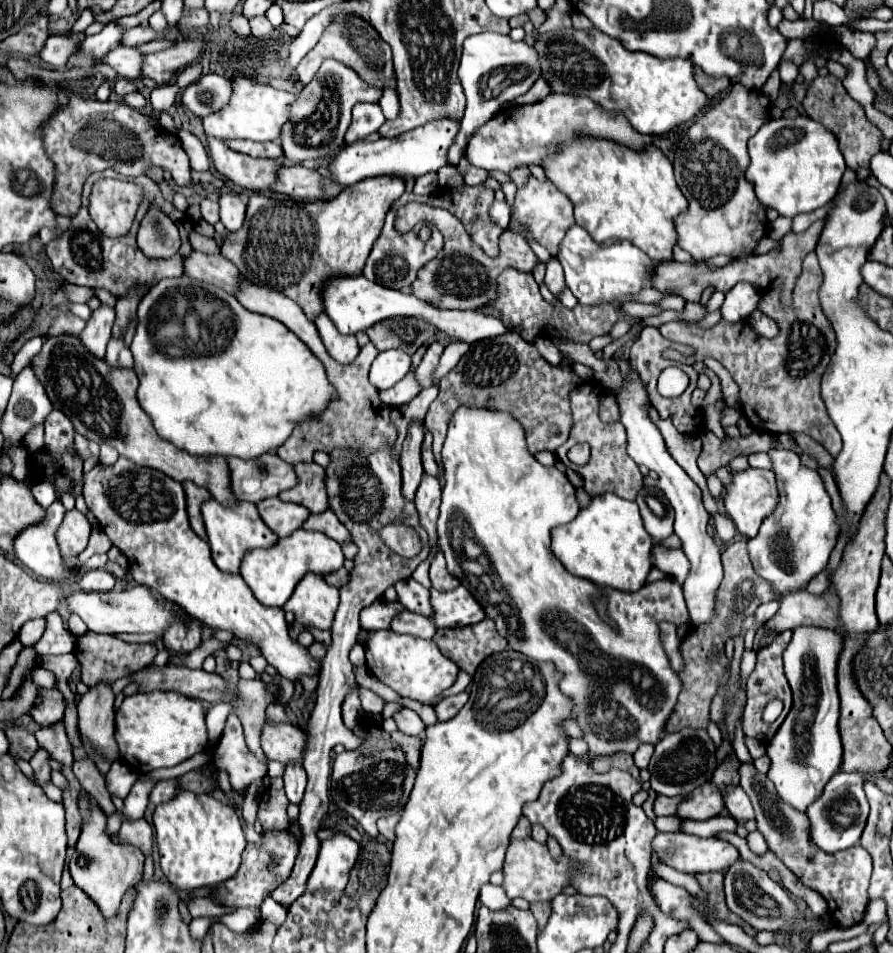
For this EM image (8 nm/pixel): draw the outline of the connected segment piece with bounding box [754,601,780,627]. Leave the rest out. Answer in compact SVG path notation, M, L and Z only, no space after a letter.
M770 601L770 603L760 605L760 607L756 609L756 613L754 613L754 615L756 615L756 621L758 621L758 627L764 625L768 619L772 619L772 617L776 615L778 607L780 607L780 601Z

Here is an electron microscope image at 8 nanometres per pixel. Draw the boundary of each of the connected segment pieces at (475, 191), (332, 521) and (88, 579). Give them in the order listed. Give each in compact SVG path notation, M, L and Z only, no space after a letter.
M464 185L462 191L442 189L442 195L428 199L428 203L456 215L464 223L474 243L478 243L490 257L494 257L498 255L498 237L502 229L496 227L488 217L492 199L494 199L492 189L486 189L484 185L476 187Z
M328 509L328 511L322 511L322 513L316 513L316 515L312 513L312 515L304 521L302 529L320 531L320 533L328 535L330 539L338 541L338 543L346 543L346 541L350 541L350 533L346 531L346 527L338 521L338 517L336 517L330 509Z
M94 569L94 571L84 573L84 577L74 583L74 589L80 589L80 591L110 591L114 585L116 585L116 581L108 571Z

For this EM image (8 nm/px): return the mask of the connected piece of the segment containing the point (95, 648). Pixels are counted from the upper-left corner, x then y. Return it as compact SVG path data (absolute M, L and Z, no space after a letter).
M86 631L84 635L80 635L76 639L76 651L74 655L78 657L78 663L82 667L82 683L92 687L100 681L106 683L114 683L116 679L136 673L140 669L144 669L146 665L150 665L156 657L158 649L154 645L130 645L130 643L118 643L116 637L112 635L98 635L92 631Z

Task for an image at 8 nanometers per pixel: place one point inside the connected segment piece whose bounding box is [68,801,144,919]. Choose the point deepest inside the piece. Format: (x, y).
(104, 870)

